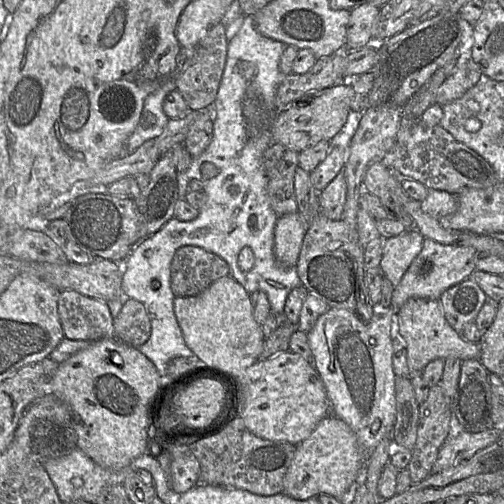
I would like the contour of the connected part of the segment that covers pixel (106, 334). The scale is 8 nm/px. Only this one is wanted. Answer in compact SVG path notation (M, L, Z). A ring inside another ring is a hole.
M64 290L58 298L58 314L64 337L70 340L114 338L113 318L107 302Z

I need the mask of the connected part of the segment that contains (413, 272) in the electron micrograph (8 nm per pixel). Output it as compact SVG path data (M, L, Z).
M425 238L422 250L393 290L391 309L396 313L411 298L438 300L445 290L469 278L476 270L477 254L478 252L470 246L444 245L431 238Z

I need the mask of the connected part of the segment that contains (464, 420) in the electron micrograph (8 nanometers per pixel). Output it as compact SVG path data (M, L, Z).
M480 358L462 361L451 409L465 432L479 433L502 426L496 425L492 419L489 372Z

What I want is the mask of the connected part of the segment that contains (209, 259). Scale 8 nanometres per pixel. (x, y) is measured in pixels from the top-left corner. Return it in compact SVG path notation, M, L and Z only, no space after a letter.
M201 247L178 248L171 262L171 290L175 297L192 297L210 284L231 274L227 262Z

